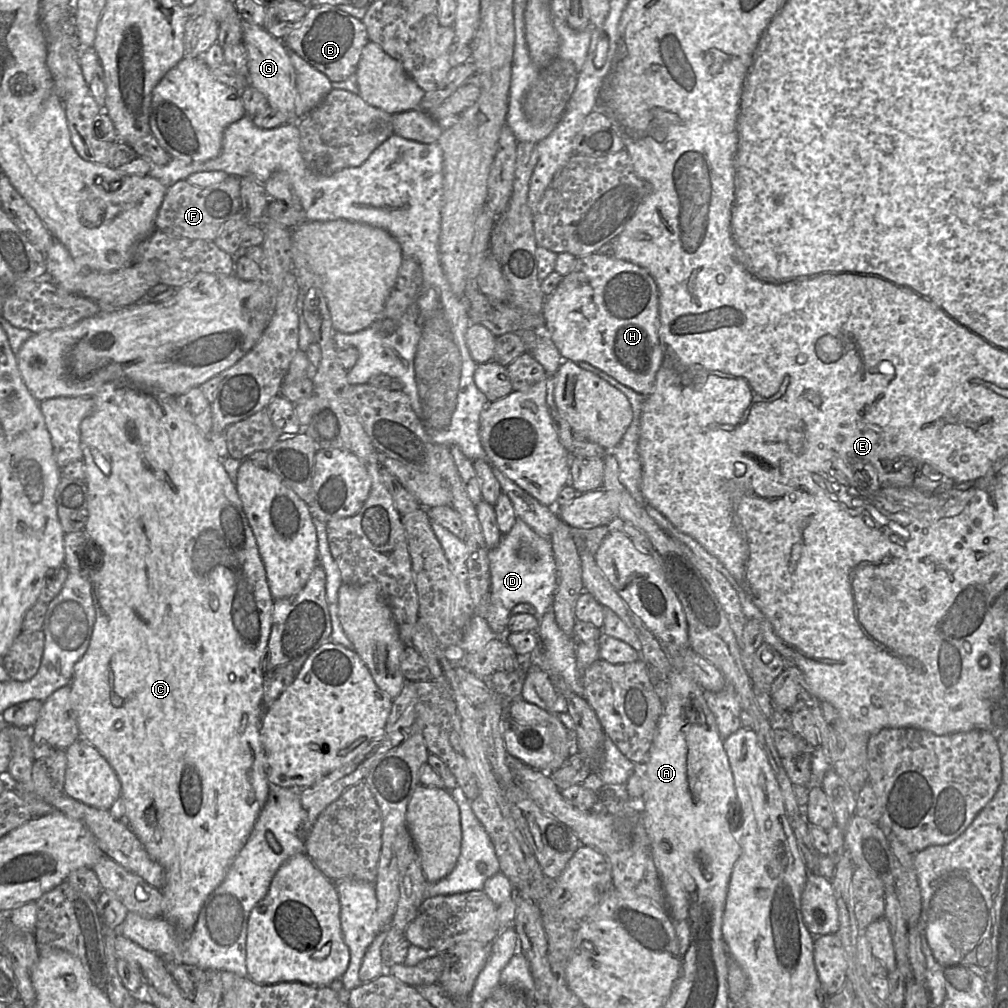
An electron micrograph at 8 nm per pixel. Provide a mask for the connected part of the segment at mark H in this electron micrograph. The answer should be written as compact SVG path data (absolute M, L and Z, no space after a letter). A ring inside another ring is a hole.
M595 252L583 257L578 257L574 269L564 275L557 289L547 296L548 297L543 307L543 313L546 320L546 330L549 337L558 348L563 360L569 360L572 362L588 362L606 372L623 385L633 389L645 397L653 392L656 375L662 363L662 345L660 338L660 297L658 286L652 275L646 269L630 261L618 259L612 254Z

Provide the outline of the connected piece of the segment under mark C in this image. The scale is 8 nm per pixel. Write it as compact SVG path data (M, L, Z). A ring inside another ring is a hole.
M128 379L114 380L104 384L98 392L93 395L93 411L81 422L80 439L83 451L82 460L85 464L85 481L88 487L88 517L83 530L86 533L86 536L96 544L94 550L88 552L84 567L88 571L93 571L96 574L96 580L91 580L93 603L95 608L95 622L88 648L80 660L75 663L73 668L73 677L70 683L70 701L77 721L80 739L85 740L95 747L109 762L119 778L121 783L120 797L123 798L125 804L125 823L128 824L131 830L135 833L147 854L153 860L158 862L164 869L165 882L163 887L160 889L163 894L162 918L171 921L178 933L181 936L186 937L192 931L205 900L211 892L222 883L234 859L246 844L259 814L269 797L270 782L264 769L265 755L260 738L260 729L263 716L264 663L267 656L268 642L271 634L272 612L275 599L271 594L265 566L260 556L255 536L246 514L244 513L242 502L236 490L236 485L230 479L223 466L222 459L218 456L208 438L202 434L199 428L194 424L191 416L178 404L176 400L177 396L178 395L168 395L165 392L157 392L156 390L149 390L146 387L137 385Z

